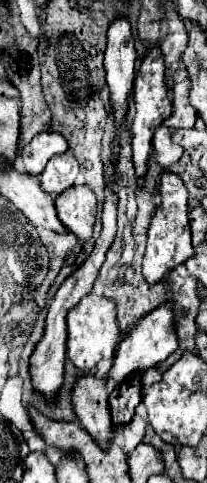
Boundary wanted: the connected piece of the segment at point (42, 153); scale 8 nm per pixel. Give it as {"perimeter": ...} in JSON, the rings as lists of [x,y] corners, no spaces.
{"perimeter":[[[40,132],[22,148],[24,166],[28,174],[36,176],[44,170],[46,162],[54,154],[62,154],[66,150],[68,150],[68,142],[64,140],[64,136],[60,136],[58,132]]]}

